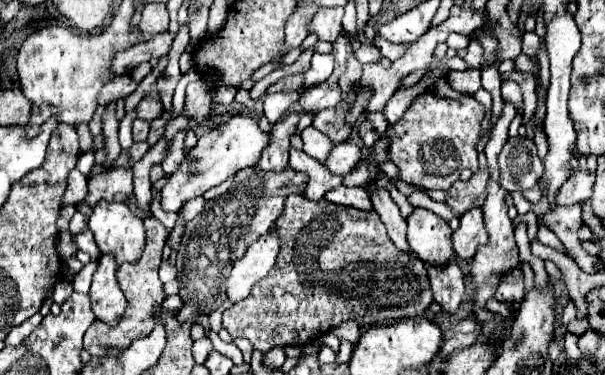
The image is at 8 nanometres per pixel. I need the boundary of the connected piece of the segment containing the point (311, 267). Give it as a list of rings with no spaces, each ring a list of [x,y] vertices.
[[[288,195],[284,211],[274,225],[280,235],[280,255],[274,269],[252,289],[248,299],[224,311],[224,329],[232,337],[246,337],[258,351],[312,343],[312,339],[324,335],[326,329],[348,319],[360,325],[384,325],[396,319],[416,317],[432,303],[424,263],[416,255],[394,247],[386,235],[384,223],[374,211],[366,213],[354,207],[328,203],[326,199],[310,201],[304,195]]]

